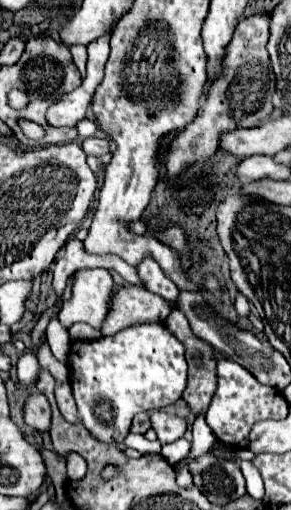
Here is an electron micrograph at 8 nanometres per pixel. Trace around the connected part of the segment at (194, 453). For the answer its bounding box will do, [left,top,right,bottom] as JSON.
[175,414,215,468]

